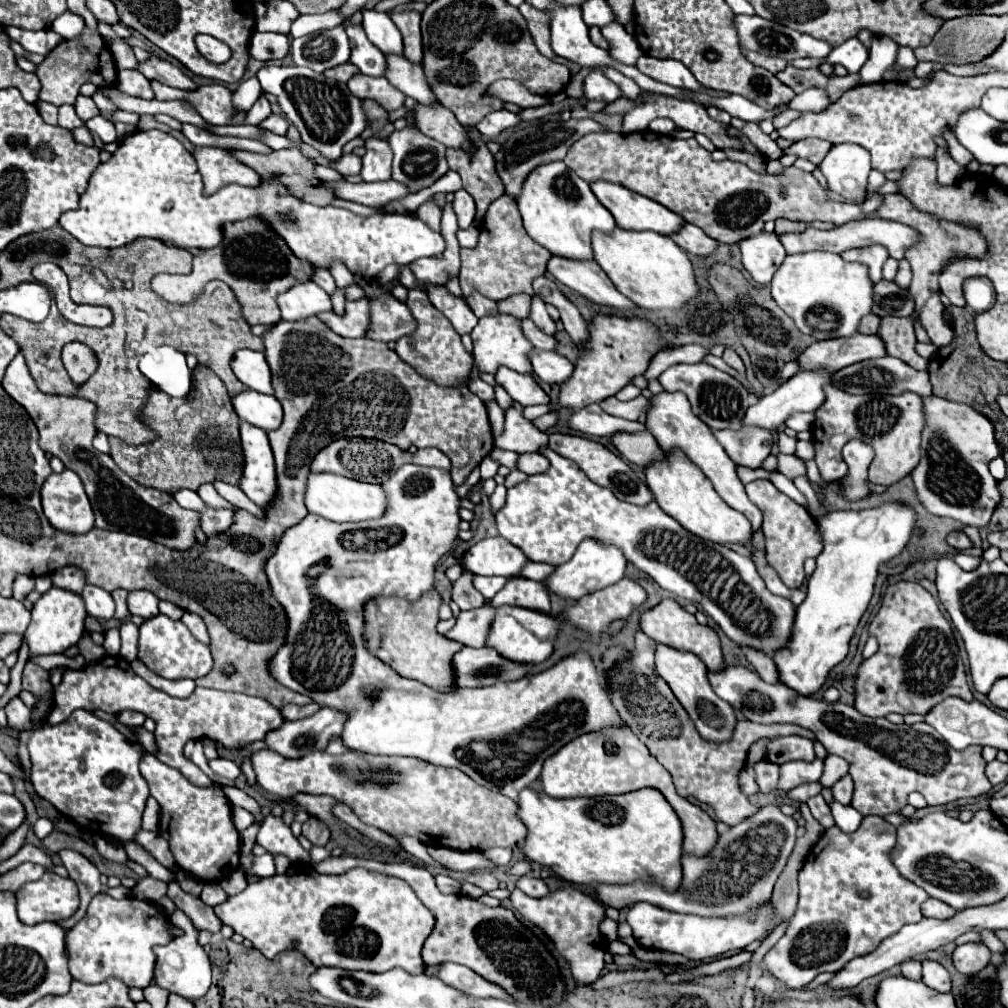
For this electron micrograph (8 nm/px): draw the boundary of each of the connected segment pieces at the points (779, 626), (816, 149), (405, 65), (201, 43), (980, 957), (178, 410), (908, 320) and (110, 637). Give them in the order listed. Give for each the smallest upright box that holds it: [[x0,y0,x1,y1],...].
[[496,447,796,655],[784,139,832,165],[386,57,438,107],[196,35,232,63],[952,943,992,975],[108,367,242,493],[878,317,928,369],[103,628,119,655]]

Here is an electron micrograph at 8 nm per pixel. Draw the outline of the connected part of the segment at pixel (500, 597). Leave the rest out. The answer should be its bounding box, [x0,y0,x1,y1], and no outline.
[490,577,550,611]

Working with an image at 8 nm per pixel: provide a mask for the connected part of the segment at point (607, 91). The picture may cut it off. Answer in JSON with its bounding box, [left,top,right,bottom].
[584,71,622,103]

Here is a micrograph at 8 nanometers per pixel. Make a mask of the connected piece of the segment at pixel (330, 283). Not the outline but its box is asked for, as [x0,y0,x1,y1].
[312,267,336,295]

